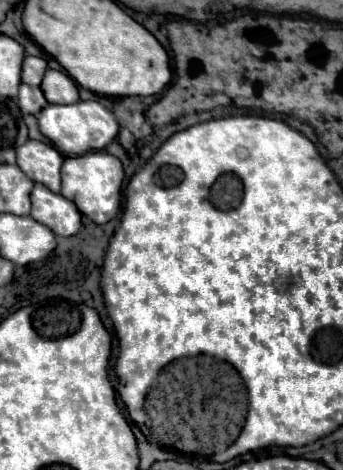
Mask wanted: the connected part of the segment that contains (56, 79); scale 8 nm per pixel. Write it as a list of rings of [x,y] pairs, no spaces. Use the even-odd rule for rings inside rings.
[[[46,70],[40,88],[50,104],[72,104],[78,100],[76,84],[70,76],[58,70]]]

